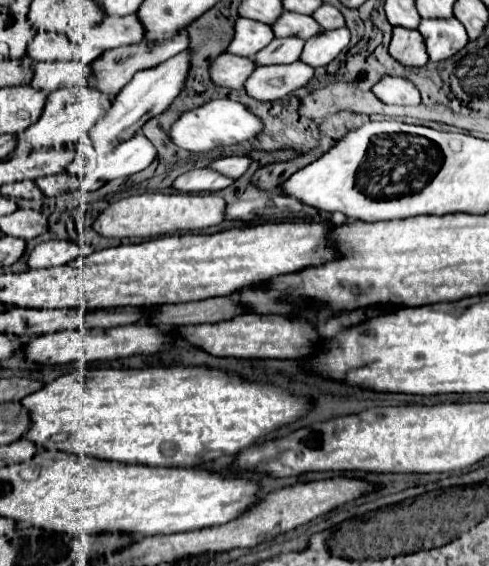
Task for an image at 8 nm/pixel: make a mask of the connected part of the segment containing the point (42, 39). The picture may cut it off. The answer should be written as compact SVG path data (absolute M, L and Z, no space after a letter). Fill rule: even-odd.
M37 32L25 52L25 56L31 60L75 60L77 54L77 44L69 42L61 34L49 32Z

